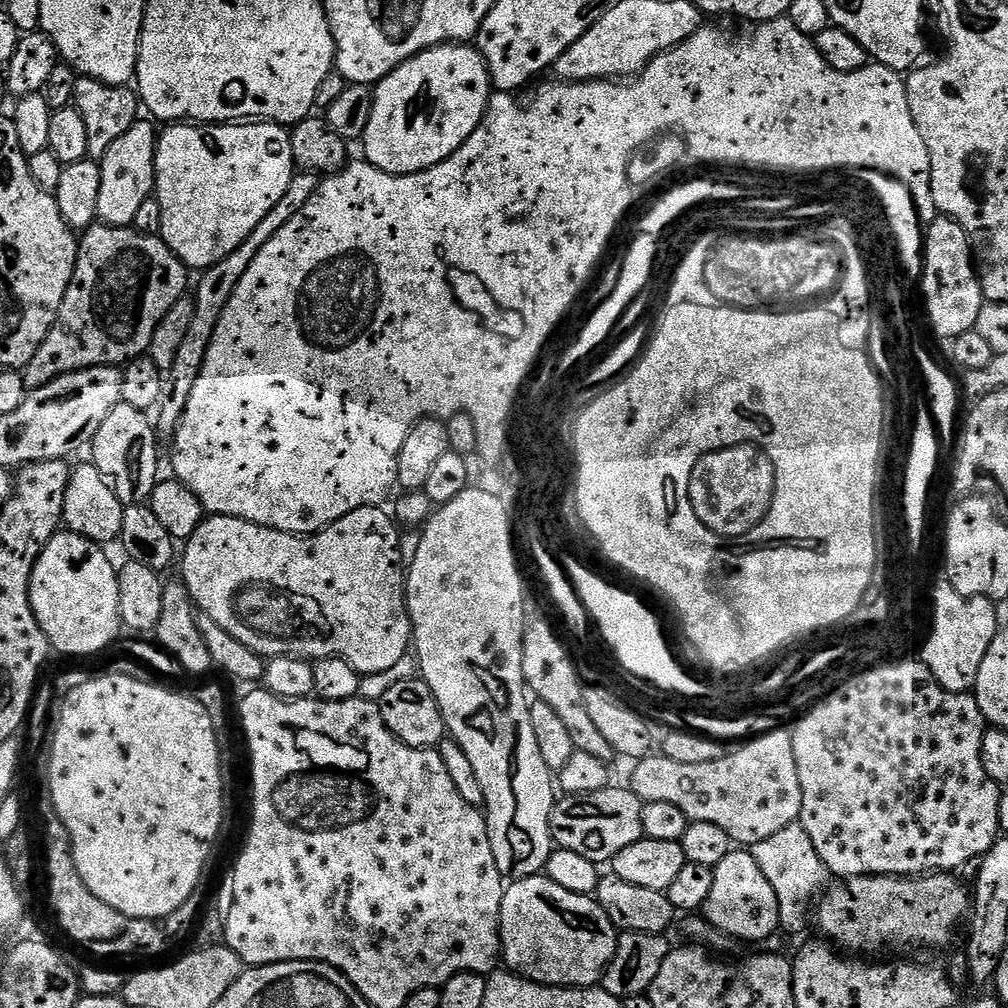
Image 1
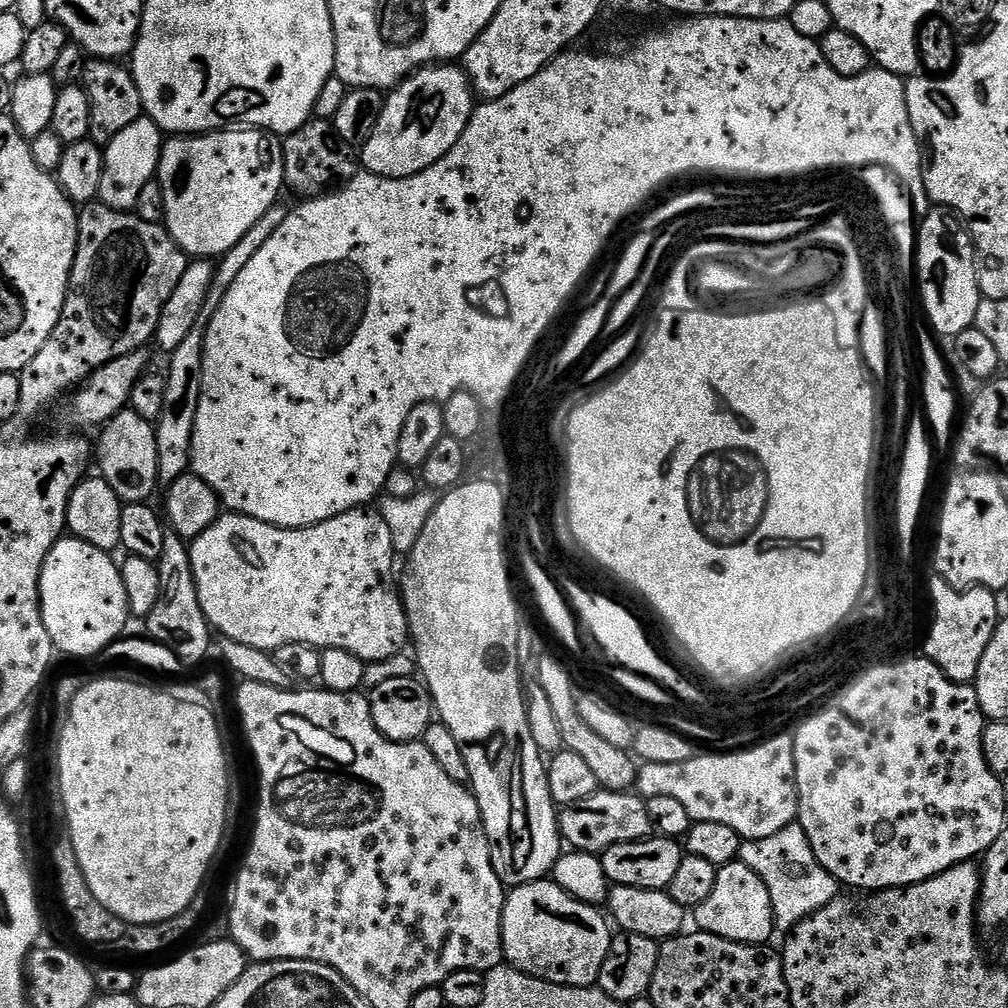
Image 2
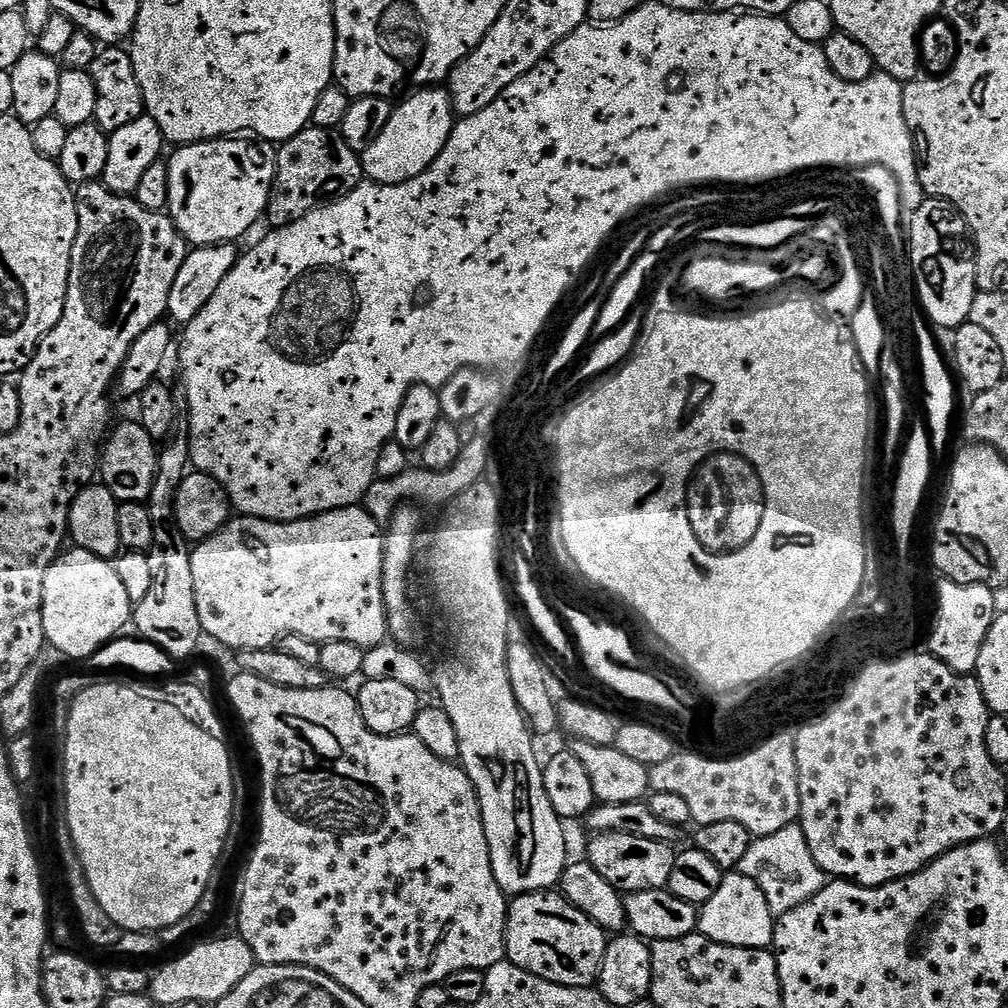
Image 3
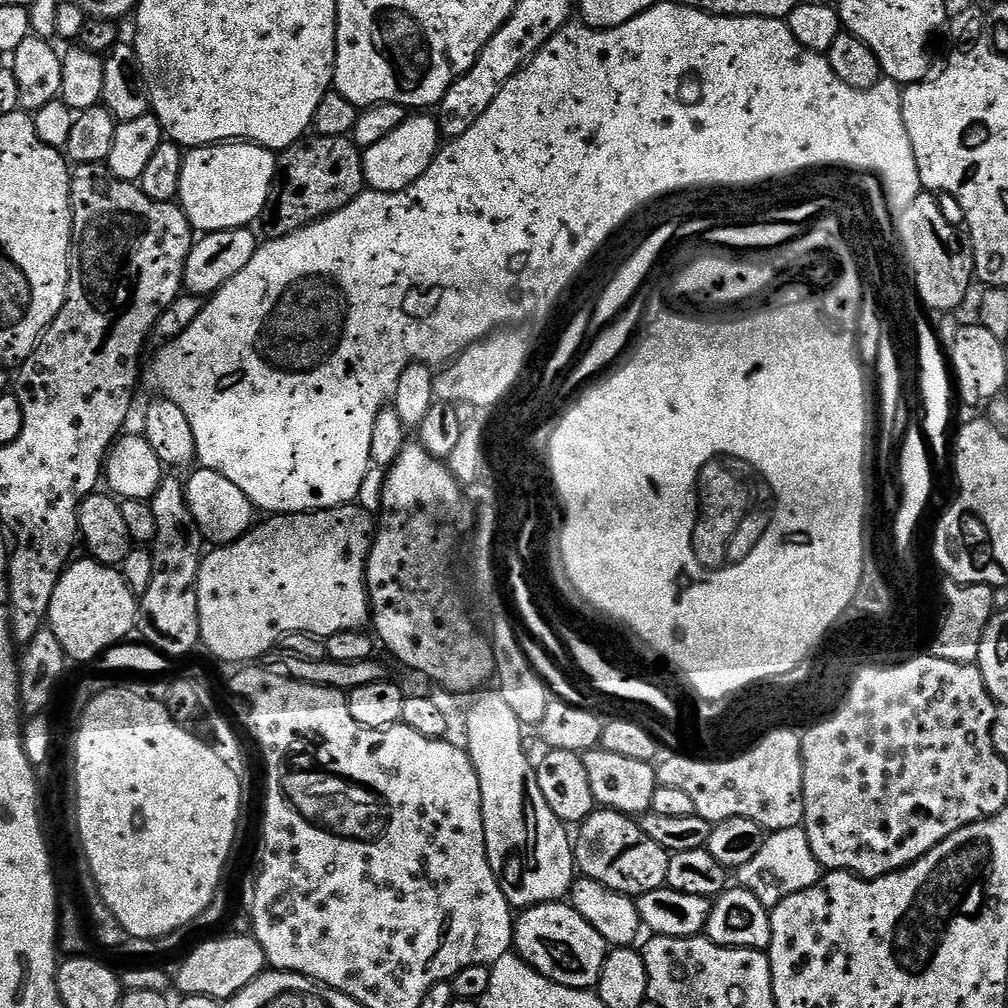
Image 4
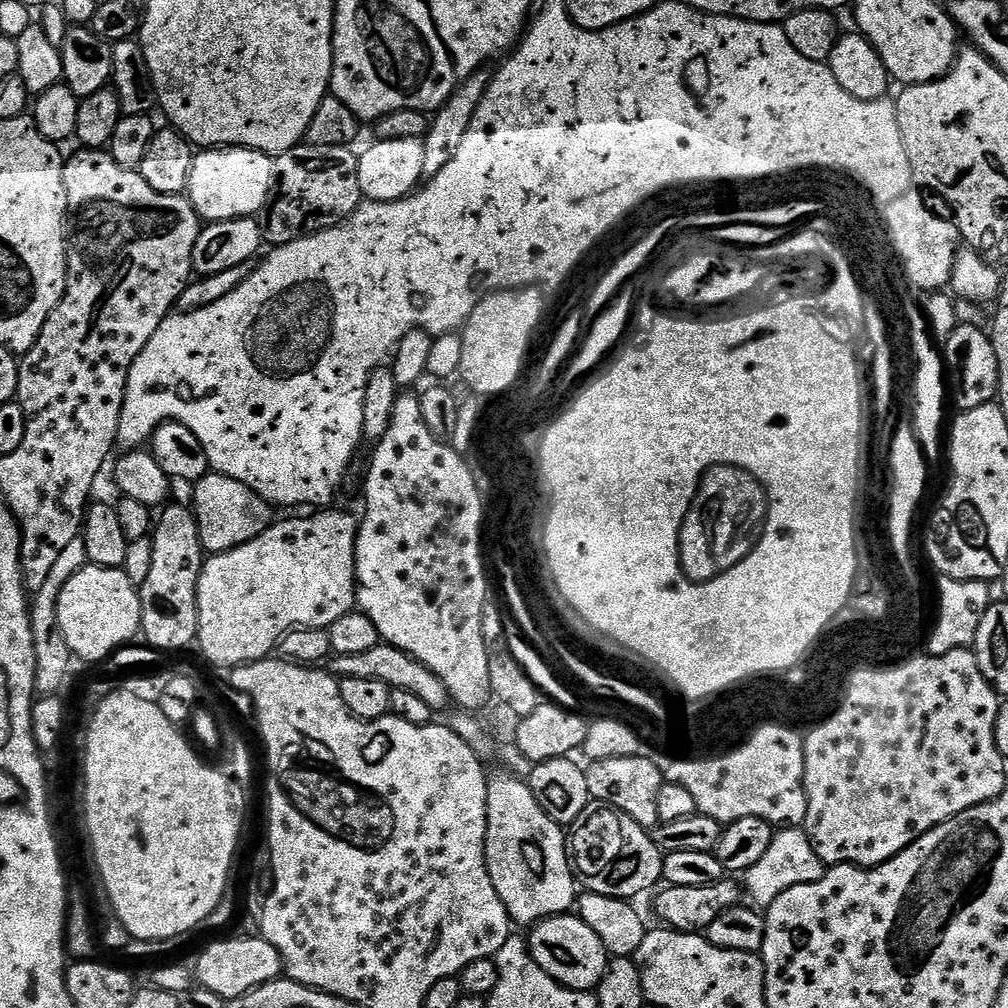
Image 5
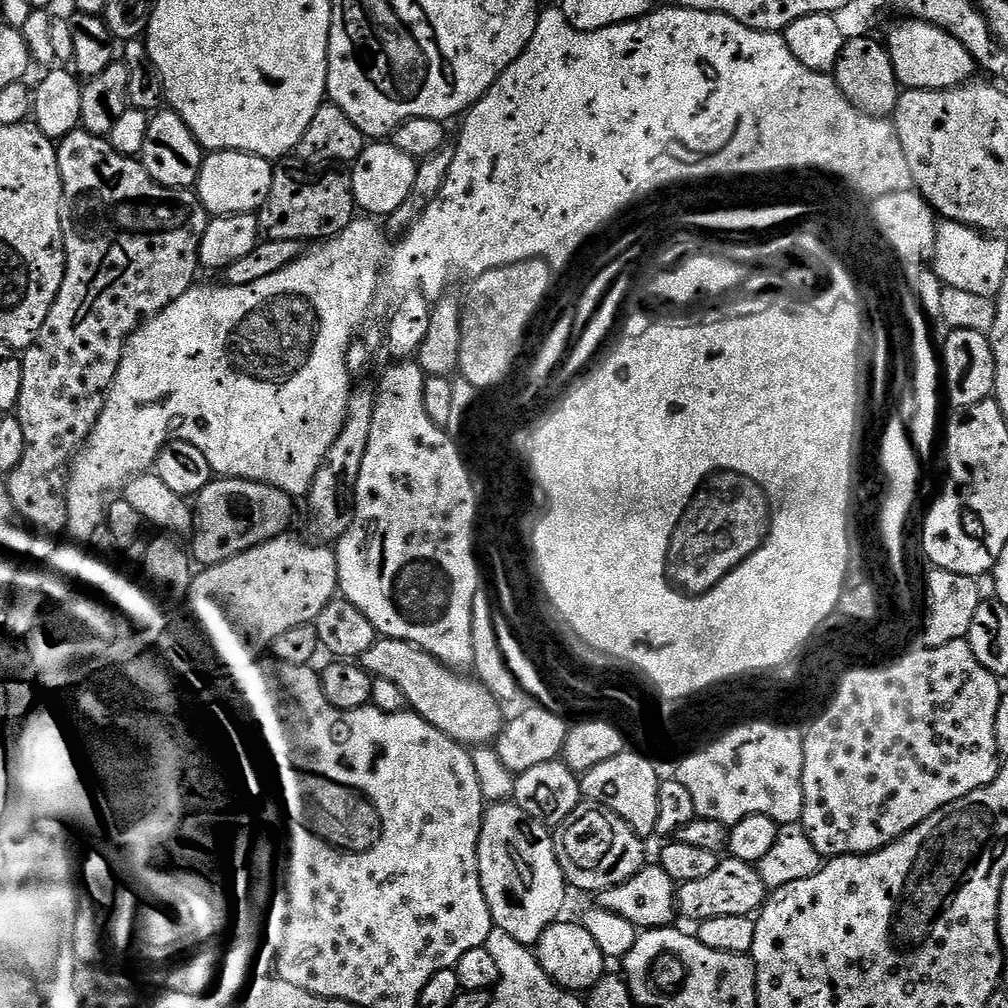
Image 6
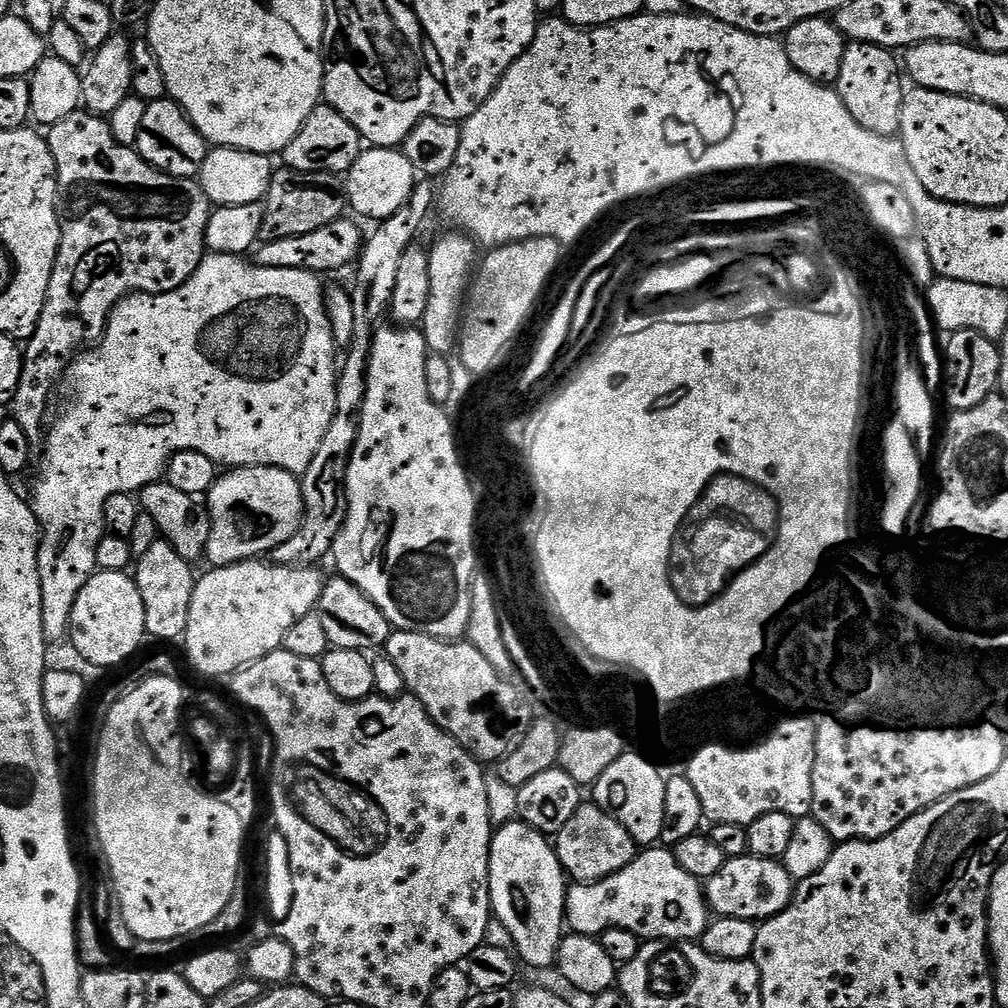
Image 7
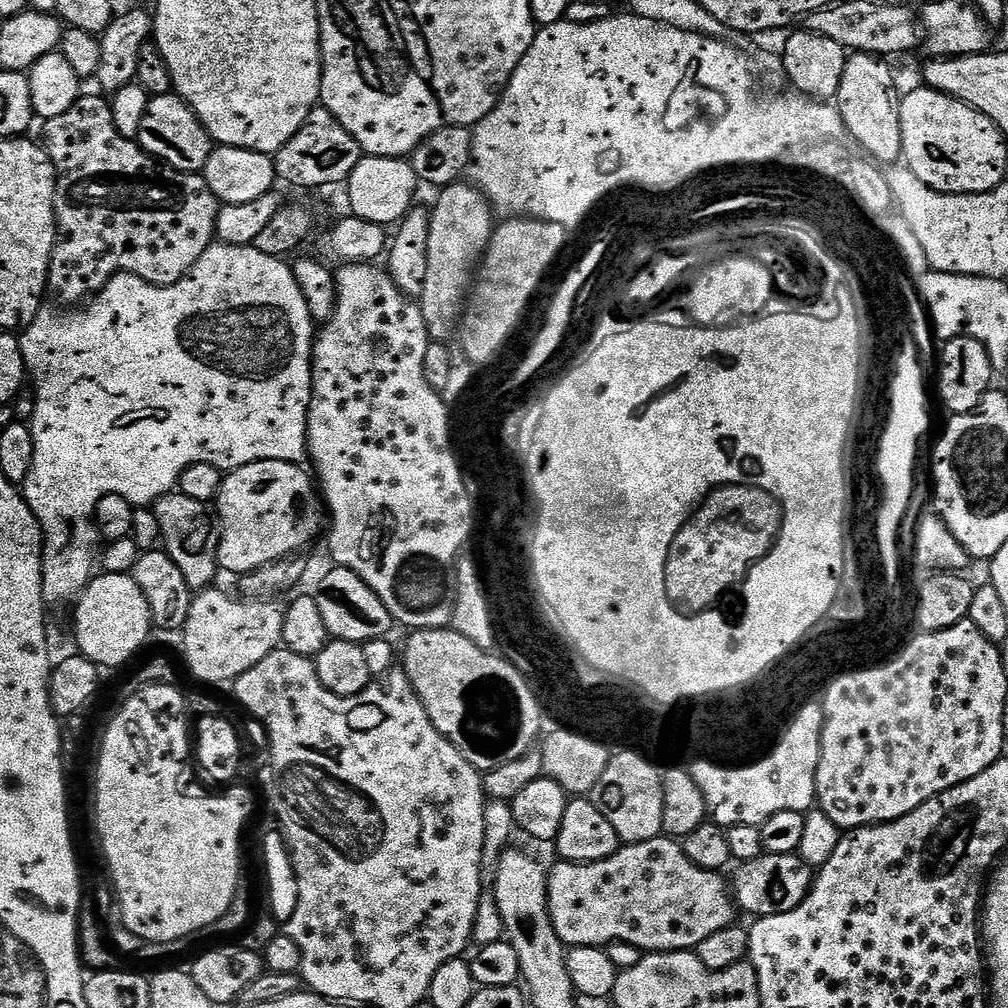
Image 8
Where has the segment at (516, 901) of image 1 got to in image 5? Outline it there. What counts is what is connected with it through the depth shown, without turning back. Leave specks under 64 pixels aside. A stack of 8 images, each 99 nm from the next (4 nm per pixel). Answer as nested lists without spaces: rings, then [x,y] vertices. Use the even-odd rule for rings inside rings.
[[[565,914],[552,916],[548,920],[542,920],[531,929],[532,937],[527,937],[528,951],[531,952],[534,962],[550,978],[554,978],[562,986],[566,986],[575,992],[592,992],[599,989],[600,979],[608,969],[609,954],[602,946],[598,934],[582,922],[579,915]]]

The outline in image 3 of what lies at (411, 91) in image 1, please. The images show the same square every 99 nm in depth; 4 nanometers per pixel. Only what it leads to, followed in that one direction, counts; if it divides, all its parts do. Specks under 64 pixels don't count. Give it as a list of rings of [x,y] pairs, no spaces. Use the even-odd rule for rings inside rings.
[[[443,87],[422,88],[404,99],[393,107],[386,130],[382,130],[382,134],[378,134],[378,138],[374,138],[371,146],[362,153],[364,175],[371,183],[401,184],[410,182],[410,178],[418,178],[436,161],[438,154],[442,154],[457,122],[458,117],[452,111],[452,99]]]

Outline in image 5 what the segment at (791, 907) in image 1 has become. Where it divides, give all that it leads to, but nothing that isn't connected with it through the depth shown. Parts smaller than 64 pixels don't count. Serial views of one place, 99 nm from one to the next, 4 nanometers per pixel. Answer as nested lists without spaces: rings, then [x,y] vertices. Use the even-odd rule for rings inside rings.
[[[803,827],[780,828],[775,833],[770,842],[770,847],[766,849],[766,854],[762,854],[761,860],[754,862],[750,870],[742,874],[742,888],[753,905],[757,909],[766,910],[775,900],[782,898],[786,890],[794,890],[794,886],[806,886],[810,882],[818,882],[824,876],[826,866],[822,858],[814,850],[810,842],[808,833]]]

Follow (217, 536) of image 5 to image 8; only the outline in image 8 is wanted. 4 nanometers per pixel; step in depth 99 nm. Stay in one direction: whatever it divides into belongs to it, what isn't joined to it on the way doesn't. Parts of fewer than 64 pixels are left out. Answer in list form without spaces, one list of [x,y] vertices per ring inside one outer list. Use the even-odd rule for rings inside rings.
[[[259,460],[258,462],[250,462],[246,466],[241,468],[231,469],[225,475],[222,486],[220,487],[220,495],[216,497],[214,501],[214,512],[218,517],[218,539],[214,544],[214,551],[216,553],[216,563],[221,569],[224,568],[228,572],[241,572],[241,574],[247,574],[258,570],[262,566],[266,566],[270,562],[275,560],[281,560],[284,556],[290,556],[299,553],[300,548],[304,548],[312,539],[316,536],[316,531],[320,528],[320,508],[322,512],[322,500],[318,495],[317,489],[314,487],[314,480],[311,475],[308,476],[303,472],[303,467],[300,464],[291,464],[290,462],[282,462],[281,460]]]

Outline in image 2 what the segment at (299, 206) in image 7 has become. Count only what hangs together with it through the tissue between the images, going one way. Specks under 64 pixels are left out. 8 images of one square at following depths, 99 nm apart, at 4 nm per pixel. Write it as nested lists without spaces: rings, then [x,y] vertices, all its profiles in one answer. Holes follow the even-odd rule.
[[[313,118],[302,125],[297,132],[283,137],[282,143],[284,145],[284,183],[287,191],[292,191],[294,195],[300,196],[299,198],[315,200],[318,196],[327,196],[328,193],[335,192],[337,188],[344,187],[358,175],[357,149],[346,143],[336,133],[335,123]]]

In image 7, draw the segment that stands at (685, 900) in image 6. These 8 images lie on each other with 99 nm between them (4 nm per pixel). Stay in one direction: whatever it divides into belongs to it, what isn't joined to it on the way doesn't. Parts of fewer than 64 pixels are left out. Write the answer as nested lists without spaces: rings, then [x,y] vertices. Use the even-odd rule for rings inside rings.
[[[754,855],[725,859],[722,870],[714,874],[703,885],[704,899],[717,917],[742,918],[763,922],[776,916],[792,903],[794,881],[780,860],[767,860]]]

